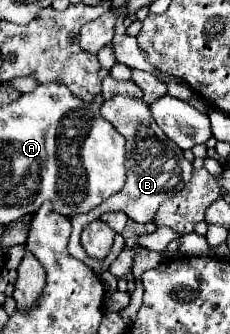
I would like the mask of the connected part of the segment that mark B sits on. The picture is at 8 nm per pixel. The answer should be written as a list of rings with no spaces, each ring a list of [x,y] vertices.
[[[113,96],[101,104],[101,116],[107,122],[111,122],[115,130],[123,134],[127,140],[127,182],[121,192],[111,196],[105,204],[101,204],[93,212],[85,216],[73,216],[72,232],[68,243],[69,253],[83,261],[97,274],[101,271],[103,260],[91,258],[85,253],[80,243],[81,230],[109,210],[121,210],[139,224],[153,222],[157,208],[165,200],[169,200],[169,196],[175,196],[177,192],[181,192],[181,188],[191,180],[191,174],[193,174],[193,164],[185,160],[183,150],[177,148],[177,144],[173,144],[173,140],[169,140],[163,134],[163,130],[153,122],[149,108],[143,100],[133,100],[129,96]]]

